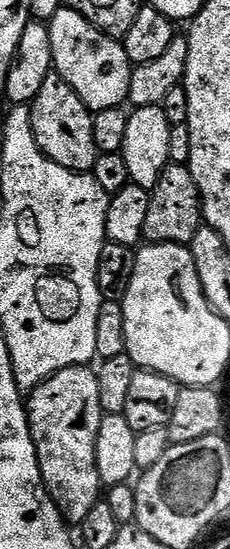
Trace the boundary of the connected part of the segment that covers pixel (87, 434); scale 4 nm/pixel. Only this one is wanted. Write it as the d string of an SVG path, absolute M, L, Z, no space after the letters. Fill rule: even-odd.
M88 366L62 370L32 389L26 407L44 488L65 521L78 526L102 500L94 446L98 442L98 426L102 426L105 413L98 402L96 372Z

